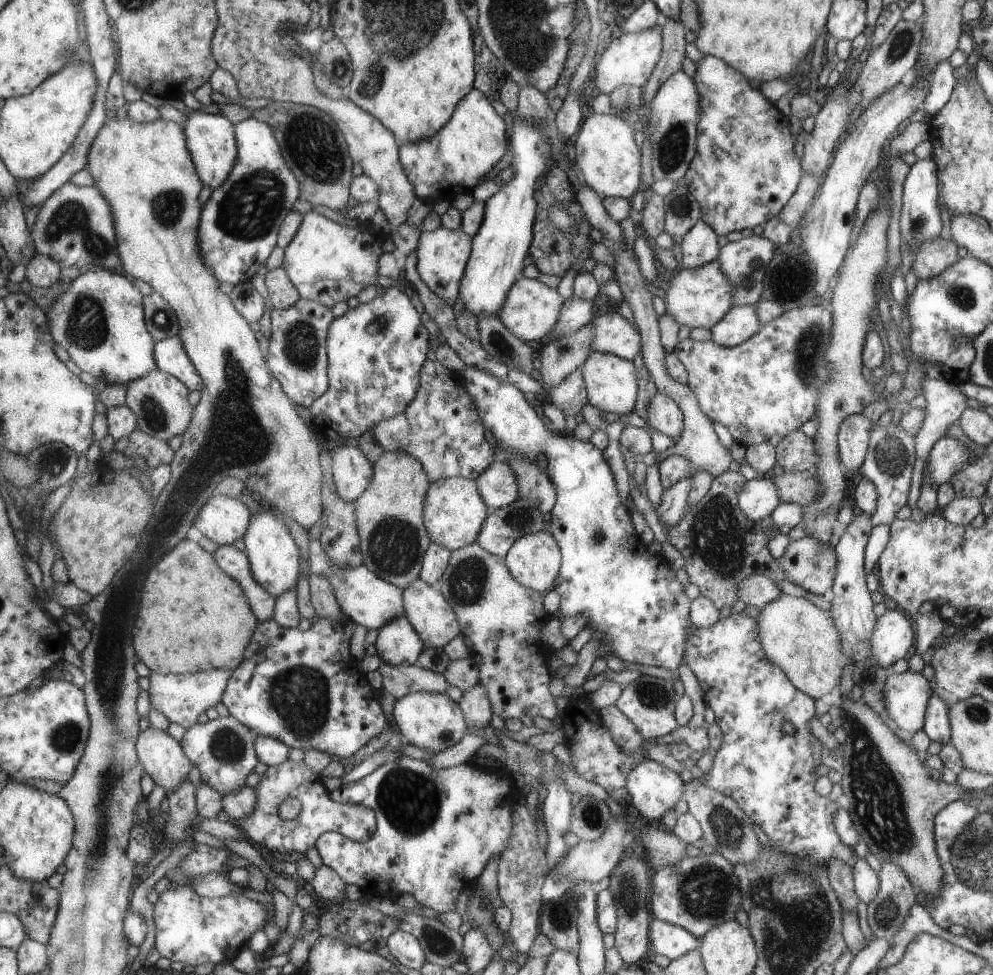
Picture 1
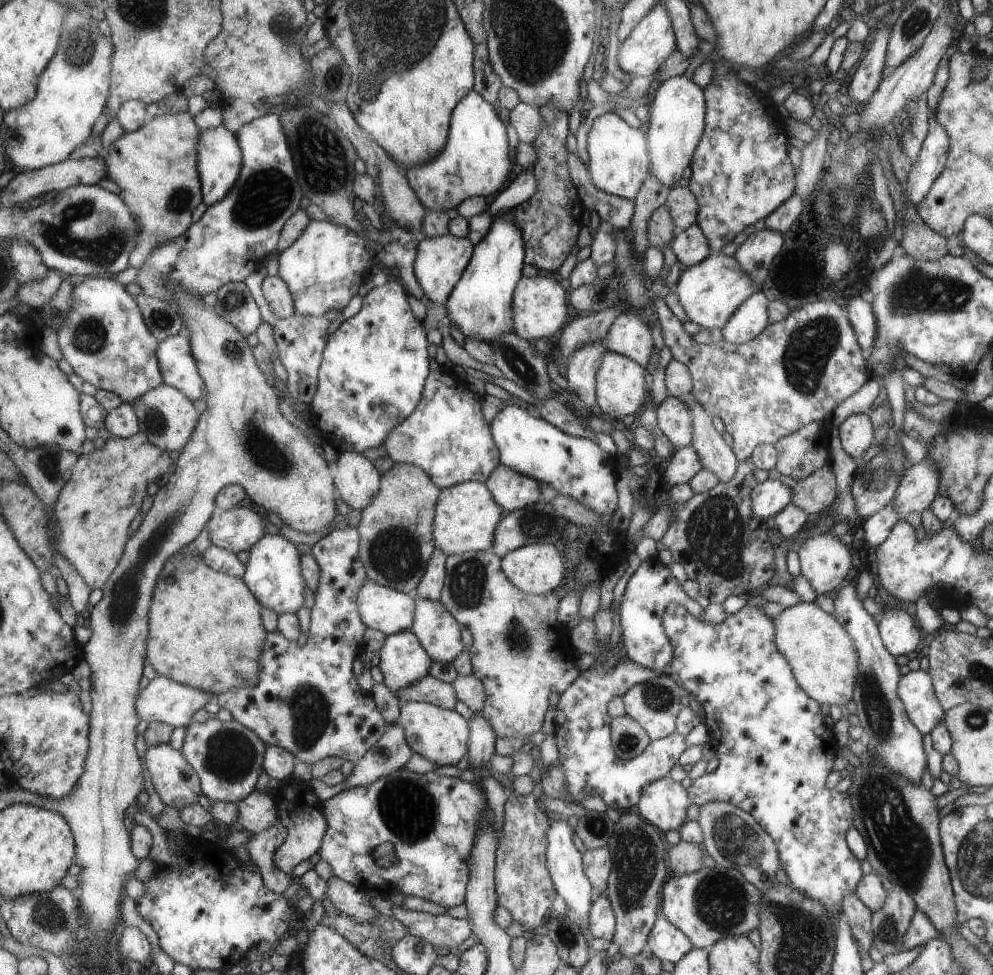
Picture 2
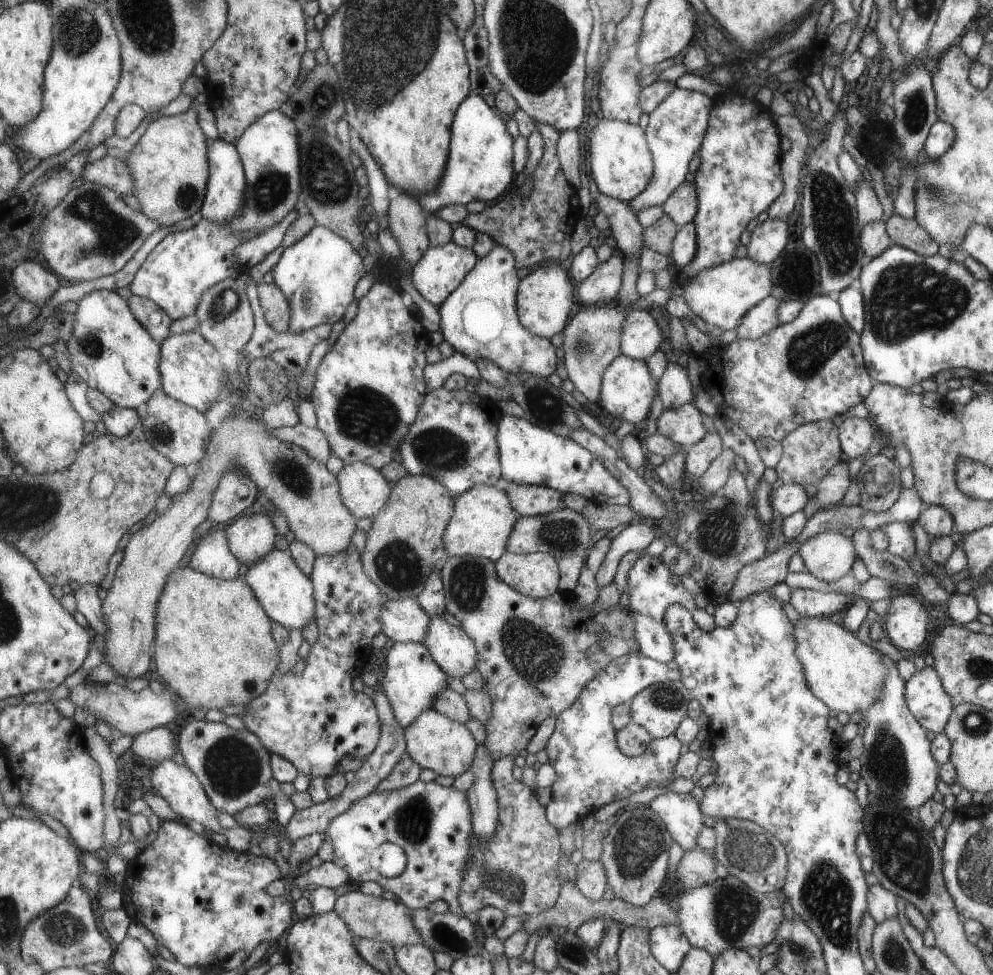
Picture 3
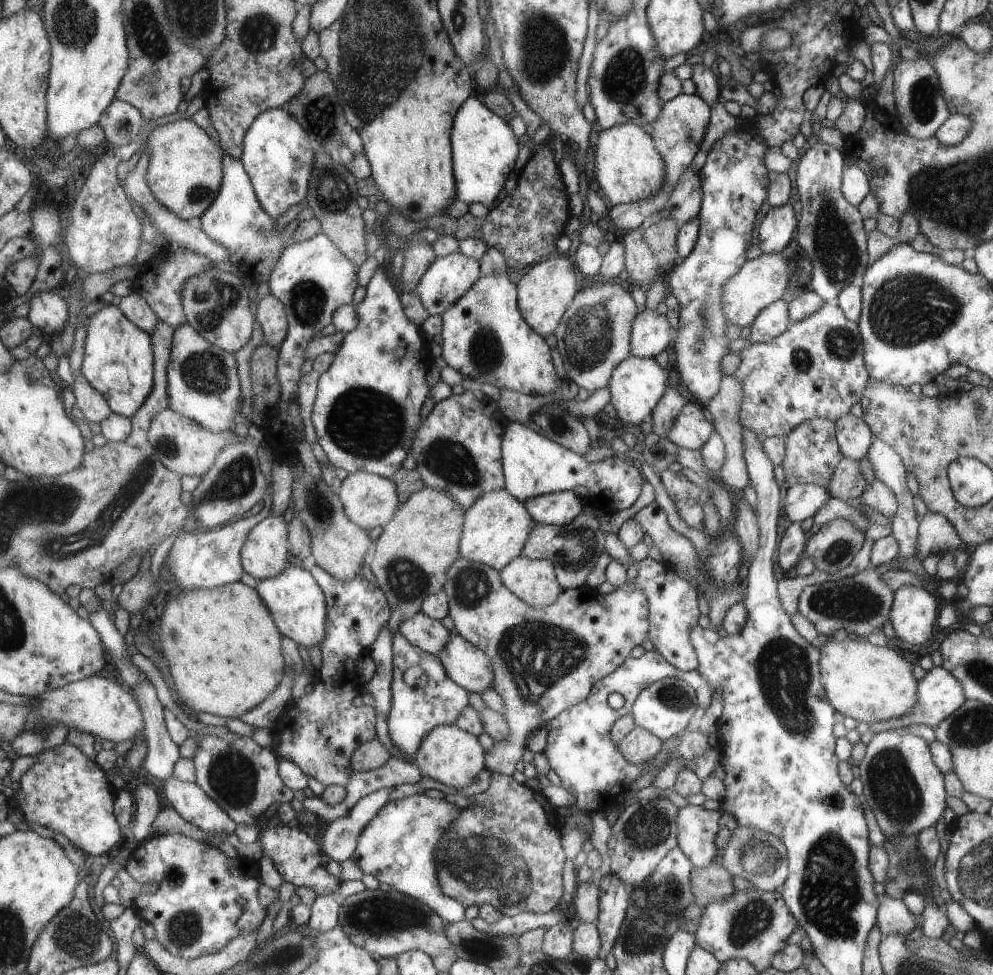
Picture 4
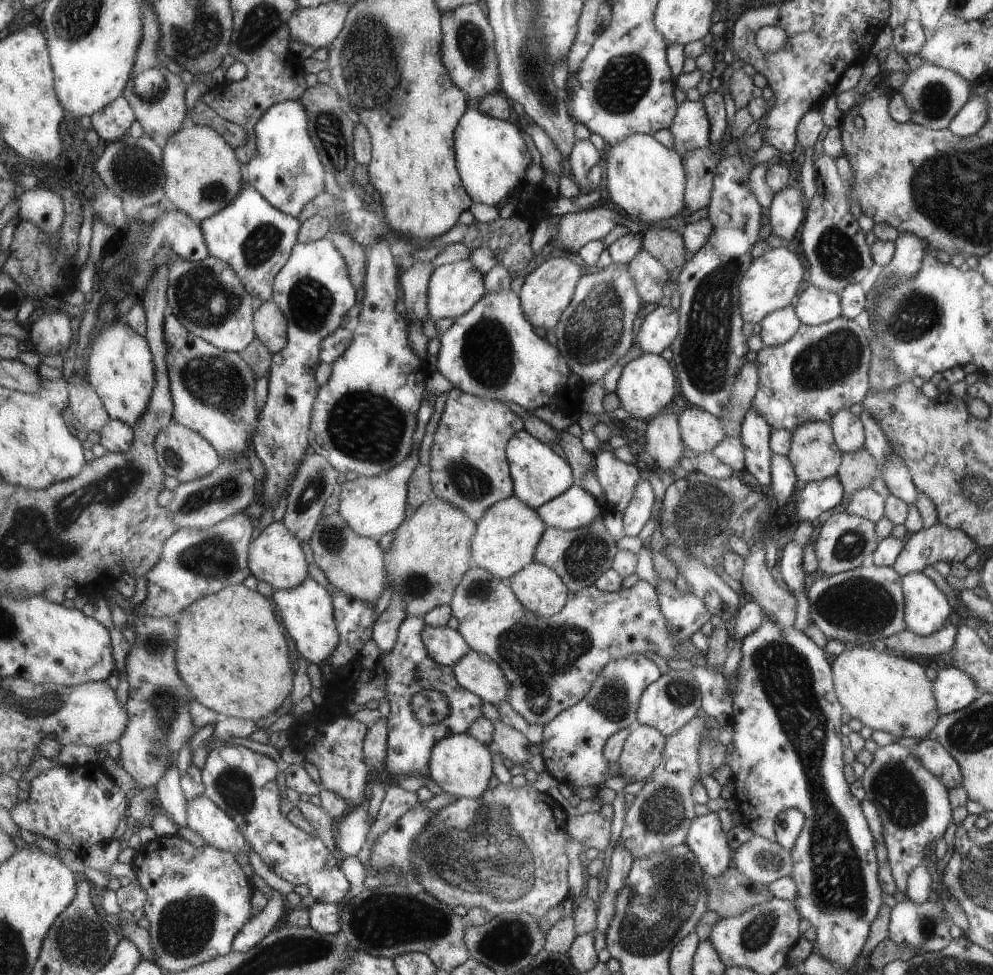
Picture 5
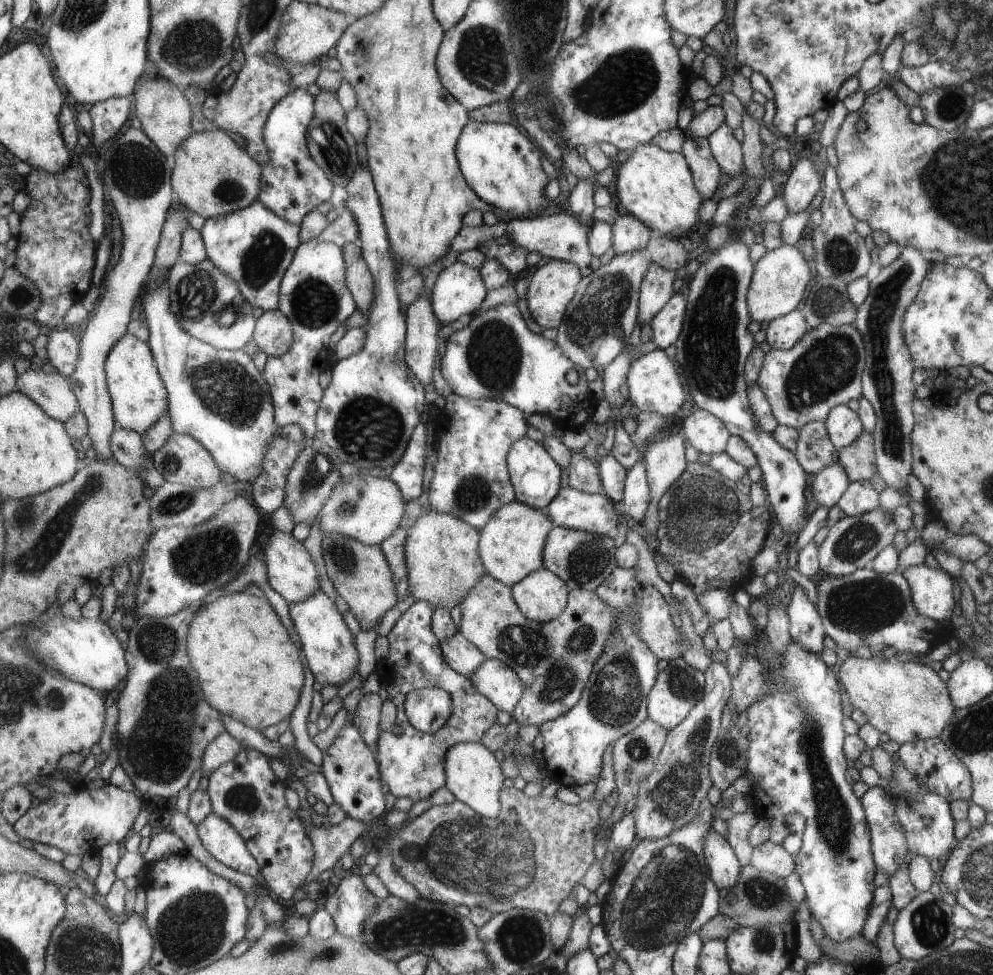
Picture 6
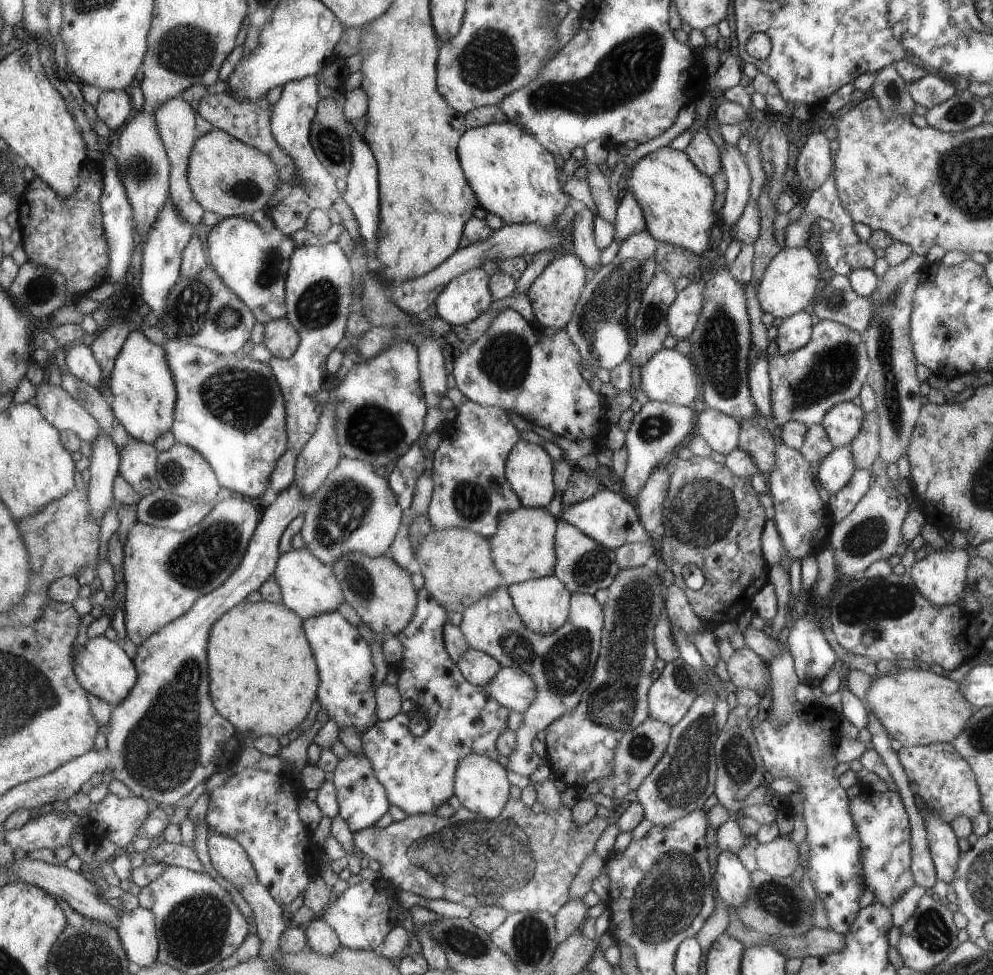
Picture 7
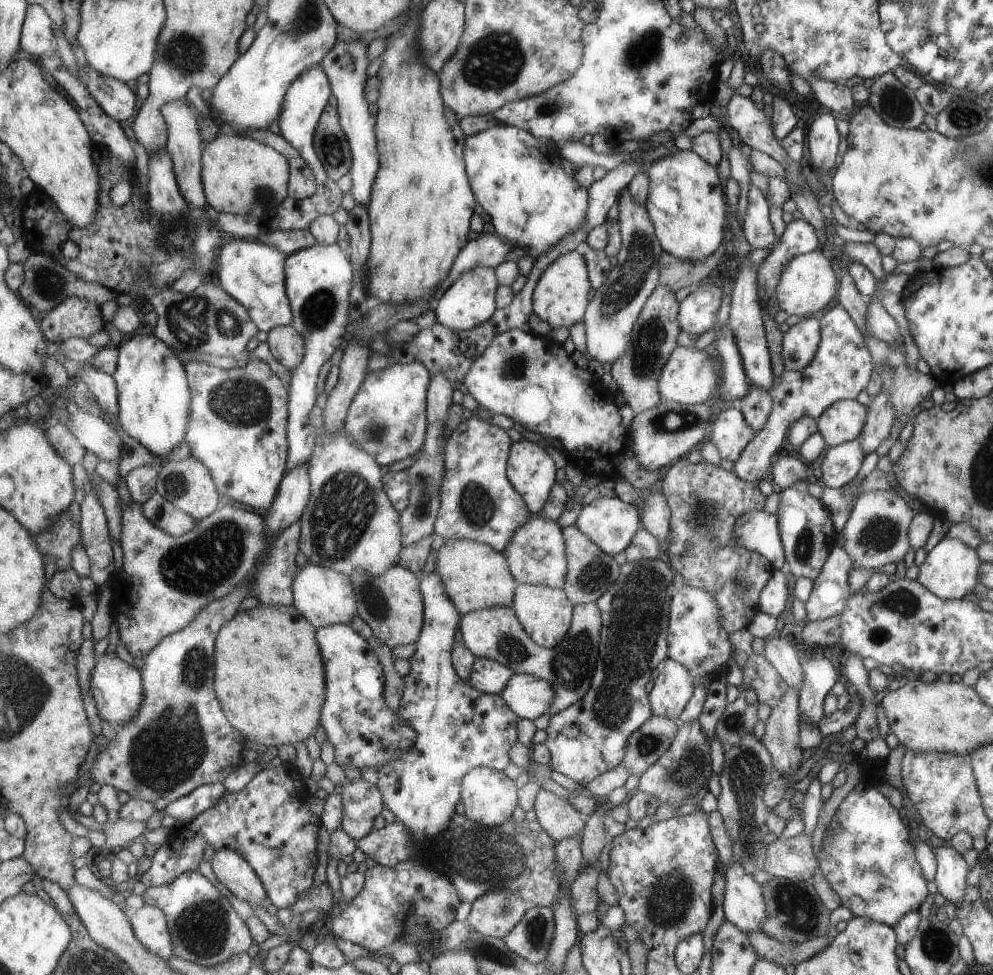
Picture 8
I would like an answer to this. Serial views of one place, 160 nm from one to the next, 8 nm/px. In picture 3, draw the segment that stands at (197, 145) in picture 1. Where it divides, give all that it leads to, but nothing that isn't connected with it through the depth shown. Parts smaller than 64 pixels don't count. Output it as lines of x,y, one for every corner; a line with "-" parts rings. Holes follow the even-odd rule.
223,138
209,140
209,183
205,201
200,213
203,218
215,220
215,222
231,222
235,216
243,212
245,206
245,188
247,177
241,154
233,142
227,142

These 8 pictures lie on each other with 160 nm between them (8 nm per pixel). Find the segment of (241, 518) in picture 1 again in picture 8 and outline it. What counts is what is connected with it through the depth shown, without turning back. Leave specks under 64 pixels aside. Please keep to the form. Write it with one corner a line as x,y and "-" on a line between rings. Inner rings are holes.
309,561
304,568
298,568
293,581
294,605
314,624
315,628
328,627
345,623
351,624
355,616
359,616
359,602
351,576

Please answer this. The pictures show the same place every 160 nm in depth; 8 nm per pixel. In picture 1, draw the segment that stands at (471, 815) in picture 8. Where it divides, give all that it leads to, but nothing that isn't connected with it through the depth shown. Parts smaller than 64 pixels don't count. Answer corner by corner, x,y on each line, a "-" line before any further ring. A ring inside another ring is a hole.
425,691
412,692
395,702
393,716
404,741
437,754
461,742
469,733
469,724
460,703
448,695

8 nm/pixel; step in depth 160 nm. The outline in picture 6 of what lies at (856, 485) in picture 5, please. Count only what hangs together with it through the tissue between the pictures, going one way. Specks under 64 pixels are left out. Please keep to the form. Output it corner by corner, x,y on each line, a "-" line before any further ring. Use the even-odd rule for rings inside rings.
862,430
852,443
838,450
837,456
849,481
868,480
876,472
875,444
870,432

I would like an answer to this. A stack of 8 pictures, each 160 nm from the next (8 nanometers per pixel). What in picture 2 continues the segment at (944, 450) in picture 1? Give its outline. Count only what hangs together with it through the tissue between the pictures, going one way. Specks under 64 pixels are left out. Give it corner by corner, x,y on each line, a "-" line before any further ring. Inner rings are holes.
924,458
906,466
892,498
892,508
903,519
910,512
920,514
935,498
938,487
936,463

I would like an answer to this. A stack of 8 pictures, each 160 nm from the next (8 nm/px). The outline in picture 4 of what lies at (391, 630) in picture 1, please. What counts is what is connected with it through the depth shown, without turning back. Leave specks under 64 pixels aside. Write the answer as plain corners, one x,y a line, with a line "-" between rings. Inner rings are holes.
401,631
394,635
394,681
392,682
392,709
388,714
387,725
393,745
405,758
414,759
420,751
424,738
435,727
452,725
470,704
470,691
457,684
449,676
439,655
432,655
414,645
-
413,666
423,669
428,677
423,688
409,686
405,682
405,672

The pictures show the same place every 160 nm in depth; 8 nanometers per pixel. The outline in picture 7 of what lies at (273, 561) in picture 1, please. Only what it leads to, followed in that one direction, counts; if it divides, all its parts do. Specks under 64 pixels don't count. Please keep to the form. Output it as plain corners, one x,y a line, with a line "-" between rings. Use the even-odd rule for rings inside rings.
331,611
317,616
310,616
304,620
304,629
308,634
318,667
320,668
320,690
318,692
319,703
324,708
329,719
336,720
341,728
353,728
356,736
363,739
365,732
375,727
381,720
378,715
378,702
376,699
376,664
372,653
372,646
361,636
343,614
339,611

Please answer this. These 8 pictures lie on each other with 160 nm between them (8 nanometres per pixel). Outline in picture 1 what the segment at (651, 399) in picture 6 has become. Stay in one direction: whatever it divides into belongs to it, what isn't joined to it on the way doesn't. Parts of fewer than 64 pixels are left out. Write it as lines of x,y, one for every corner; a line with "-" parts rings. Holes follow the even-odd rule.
593,351
584,364
584,379
590,396
590,404
599,411
613,412
619,417
627,416
635,411
640,392
640,380
634,361
601,351

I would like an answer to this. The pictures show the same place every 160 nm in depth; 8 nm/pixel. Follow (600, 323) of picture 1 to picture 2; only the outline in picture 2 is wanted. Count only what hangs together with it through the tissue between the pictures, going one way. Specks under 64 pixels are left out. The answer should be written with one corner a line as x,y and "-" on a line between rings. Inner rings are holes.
628,309
617,318
603,342
609,351
628,356
648,368
653,342
649,324
639,316
638,311

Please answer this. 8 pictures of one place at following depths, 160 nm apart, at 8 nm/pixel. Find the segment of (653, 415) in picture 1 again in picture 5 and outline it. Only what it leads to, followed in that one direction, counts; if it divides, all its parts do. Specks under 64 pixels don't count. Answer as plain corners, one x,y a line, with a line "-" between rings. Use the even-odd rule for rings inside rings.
685,408
678,414
678,427
685,447
697,453
710,453
726,436
722,422
704,409

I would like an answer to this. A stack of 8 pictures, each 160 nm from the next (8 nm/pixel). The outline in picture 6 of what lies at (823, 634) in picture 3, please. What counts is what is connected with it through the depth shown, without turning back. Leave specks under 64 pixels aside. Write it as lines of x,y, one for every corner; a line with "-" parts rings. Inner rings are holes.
849,654
837,670
837,680
841,681
841,686
845,689
852,708
860,710
873,728
876,728
881,734
887,734
889,739
899,745
938,737
940,732
948,726
955,712
946,684
937,678
937,674
928,664
888,660
879,654
868,659

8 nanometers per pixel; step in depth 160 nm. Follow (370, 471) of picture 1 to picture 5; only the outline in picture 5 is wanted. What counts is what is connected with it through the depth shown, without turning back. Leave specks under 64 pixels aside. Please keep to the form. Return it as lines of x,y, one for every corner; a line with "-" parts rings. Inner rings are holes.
413,448
412,454
404,463
393,467
379,476
360,475
352,481
346,481
339,494
337,512
351,525
351,528
364,537
381,538
388,532
395,531
407,519
408,486
415,469
419,465
419,449

